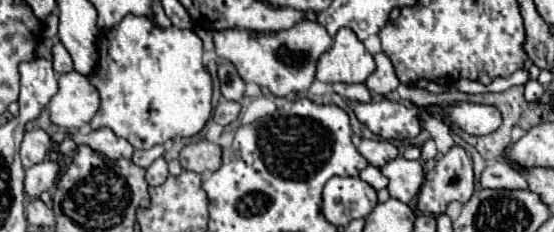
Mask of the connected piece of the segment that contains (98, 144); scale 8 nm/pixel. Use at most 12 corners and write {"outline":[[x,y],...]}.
{"outline":[[110,129],[74,133],[76,145],[90,145],[108,159],[132,159],[134,147]]}

